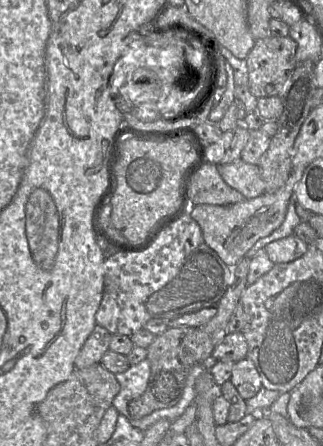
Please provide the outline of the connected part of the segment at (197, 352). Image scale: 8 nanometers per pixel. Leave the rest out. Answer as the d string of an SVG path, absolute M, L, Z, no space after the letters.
M169 327L156 335L146 349L150 377L144 393L129 403L129 413L134 419L141 419L156 410L170 408L179 402L190 370L202 362L202 327Z

